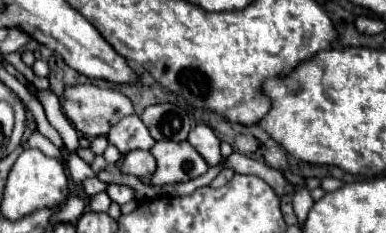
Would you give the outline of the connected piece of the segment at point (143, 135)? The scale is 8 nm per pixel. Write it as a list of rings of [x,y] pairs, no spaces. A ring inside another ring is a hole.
[[[126,115],[122,117],[106,135],[112,145],[116,145],[122,153],[134,151],[134,149],[150,149],[156,141],[152,139],[146,125],[140,121],[138,115]]]

